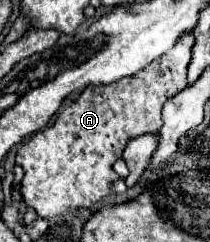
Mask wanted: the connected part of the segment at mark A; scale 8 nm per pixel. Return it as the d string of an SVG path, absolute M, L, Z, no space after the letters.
M186 33L178 45L166 53L162 59L150 63L140 73L124 77L112 85L90 85L80 97L66 107L58 119L40 131L36 131L16 153L16 163L24 167L26 175L22 179L22 197L26 205L34 207L38 217L56 217L62 213L76 213L80 209L92 207L102 201L110 193L110 183L118 179L112 165L120 159L124 145L140 135L156 133L158 125L162 125L162 105L180 93L186 87L186 67L190 63L190 49L194 45L192 33Z

